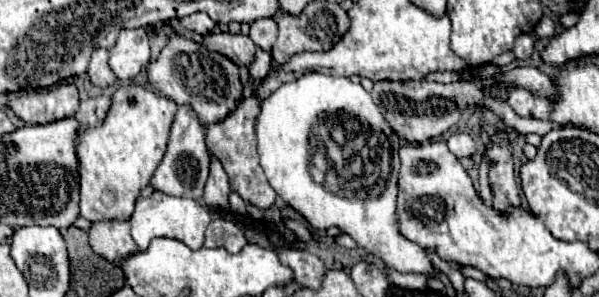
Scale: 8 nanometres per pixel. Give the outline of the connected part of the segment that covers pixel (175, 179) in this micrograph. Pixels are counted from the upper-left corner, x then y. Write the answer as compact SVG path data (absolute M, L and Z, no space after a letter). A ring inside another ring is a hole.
M180 106L178 114L172 124L170 140L168 140L168 150L164 154L164 160L156 168L156 172L150 178L150 186L158 192L172 194L172 196L184 196L202 202L204 194L204 184L208 178L208 150L204 142L204 128L198 122L196 114L188 106Z

